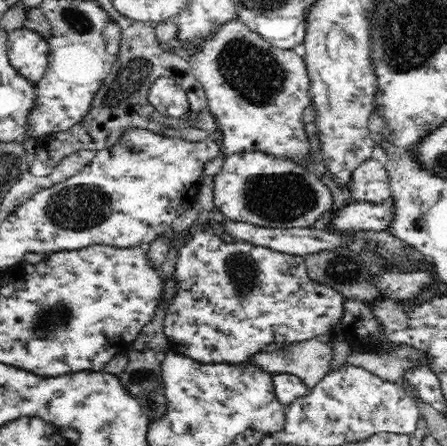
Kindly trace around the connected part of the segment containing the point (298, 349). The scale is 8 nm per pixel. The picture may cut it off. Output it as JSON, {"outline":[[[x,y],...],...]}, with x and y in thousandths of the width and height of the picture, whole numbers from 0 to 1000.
{"outline":[[[720,758],[635,771],[609,789],[577,789],[566,809],[609,839],[649,836],[676,845],[696,870],[740,832],[747,805],[743,767]]]}

